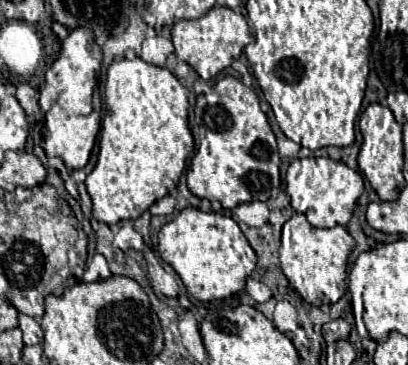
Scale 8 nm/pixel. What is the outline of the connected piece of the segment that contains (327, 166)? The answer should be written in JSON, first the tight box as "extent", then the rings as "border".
{"extent":[286,158,364,226],"border":[[[296,158],[286,174],[286,192],[292,200],[292,208],[304,214],[312,226],[346,226],[352,218],[358,198],[364,192],[364,180],[360,172],[348,168],[344,162],[330,158]]]}

